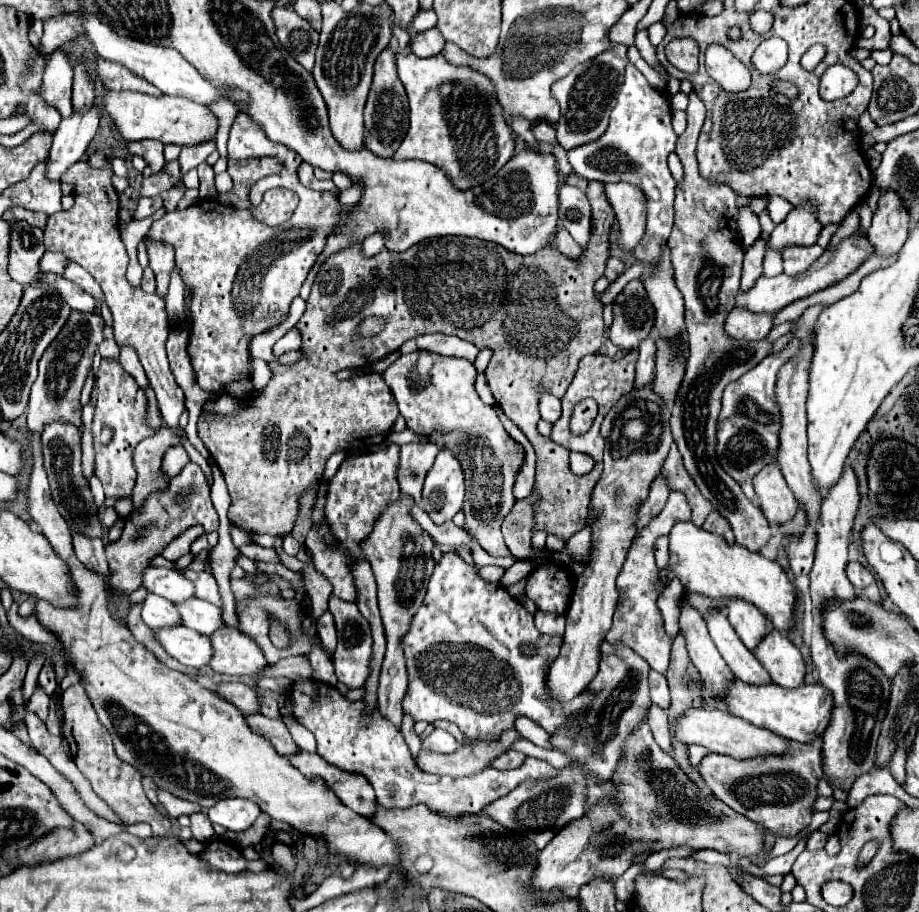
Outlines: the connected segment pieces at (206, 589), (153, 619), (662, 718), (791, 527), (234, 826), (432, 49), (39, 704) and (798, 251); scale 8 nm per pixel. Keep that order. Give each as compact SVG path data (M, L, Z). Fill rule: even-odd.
M188 568L188 570L184 570L182 574L184 574L188 580L194 582L194 594L196 594L196 598L202 598L202 600L206 600L206 602L212 602L212 604L220 606L218 584L216 584L216 580L214 580L214 576L212 576L210 572L206 572L206 570L194 572L194 570Z
M146 594L146 598L140 602L142 606L142 620L154 630L154 628L162 628L162 626L174 626L174 624L180 624L180 618L178 618L178 610L176 606L162 598L162 596L156 596L156 594Z
M652 704L650 710L648 710L648 722L650 722L650 728L652 728L656 744L664 752L672 754L672 750L670 750L672 748L672 738L670 738L670 732L668 732L668 716L666 716L666 712Z
M802 508L798 510L798 514L796 514L796 518L794 518L792 522L788 522L788 524L784 524L784 528L786 528L786 532L788 532L788 536L796 536L796 534L802 534L802 530L804 530L804 526L806 526L806 516L802 514Z
M226 798L208 810L210 822L220 824L232 832L242 832L250 828L260 816L258 804L244 798Z
M430 28L430 30L426 30L426 32L416 34L416 38L414 38L412 44L410 44L410 50L412 50L416 56L430 58L430 56L440 54L442 46L444 46L442 34L440 34L436 28Z
M38 684L36 686L36 690L34 690L34 694L32 694L32 698L30 698L30 702L28 702L28 708L32 708L42 720L46 718L46 714L48 714L48 702L50 702L50 696L44 692L44 688Z
M792 246L790 250L786 250L786 254L782 254L784 260L784 272L788 276L800 276L804 274L820 256L824 254L824 250L820 246L810 246L810 248L798 248Z

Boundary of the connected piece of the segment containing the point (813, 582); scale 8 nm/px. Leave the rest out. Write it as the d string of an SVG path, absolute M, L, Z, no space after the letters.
M850 464L844 466L844 472L840 476L840 480L828 490L828 494L822 500L822 518L816 524L816 532L818 532L818 544L816 544L816 558L814 558L814 566L810 572L810 592L812 592L812 602L814 602L814 622L820 622L820 612L822 606L826 604L826 600L830 598L844 598L850 600L856 596L854 586L850 584L848 576L846 576L846 564L848 564L848 534L852 530L852 520L858 508L858 478L854 474L854 470L850 468Z

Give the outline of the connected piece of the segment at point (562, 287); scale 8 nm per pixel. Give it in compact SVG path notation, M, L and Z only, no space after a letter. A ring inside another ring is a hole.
M590 182L586 196L592 204L592 234L588 246L580 258L568 258L552 244L540 248L536 254L520 256L504 250L500 244L462 238L442 236L422 240L406 252L382 250L376 260L370 260L362 252L362 242L352 244L334 252L318 270L308 298L304 316L298 322L302 332L304 360L294 366L270 364L274 376L264 388L264 394L256 396L240 414L232 418L202 418L198 422L198 436L212 454L214 462L224 474L232 504L228 518L234 526L256 532L282 536L292 532L296 518L300 516L300 496L308 488L318 488L324 476L326 460L338 450L368 450L384 442L390 434L392 424L398 418L398 408L390 388L384 384L378 372L354 376L350 380L338 380L334 372L342 368L360 368L372 364L392 352L396 352L406 340L420 334L450 334L472 342L478 348L490 346L494 356L490 360L485 377L504 414L526 434L536 450L536 484L540 504L536 508L536 528L544 528L550 534L558 534L568 540L572 534L586 526L592 490L602 474L602 464L596 464L590 474L576 476L569 466L570 451L538 432L540 412L538 386L544 386L556 398L562 398L576 374L578 362L586 354L596 354L604 346L604 320L602 302L594 296L594 282L602 276L608 258L608 232L612 226L614 212L602 194L602 182ZM382 280L388 280L392 288L386 288ZM556 304L560 310L554 310ZM368 316L384 318L384 330L376 336L354 336L362 320Z

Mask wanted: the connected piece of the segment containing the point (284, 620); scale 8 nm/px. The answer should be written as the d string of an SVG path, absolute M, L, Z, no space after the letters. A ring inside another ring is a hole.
M258 596L258 598L252 598L250 602L242 602L242 606L236 606L238 610L238 618L240 618L240 630L244 634L248 634L252 640L258 642L258 646L264 650L264 658L272 664L272 662L278 662L282 658L288 658L288 656L306 656L314 638L306 638L302 636L302 618L300 618L300 606L296 604L296 600L284 600L284 598L270 598L270 596ZM274 620L278 620L280 624L286 626L288 634L290 634L290 644L286 648L276 648L270 638L268 638L268 624Z

